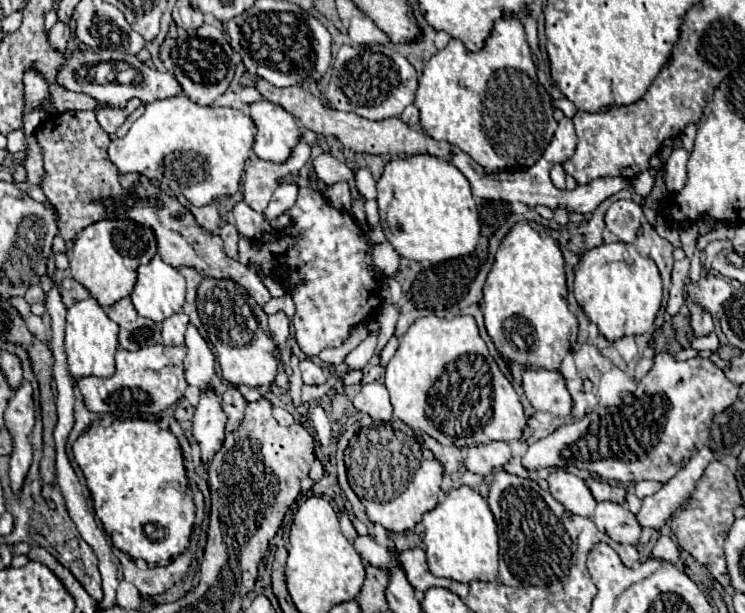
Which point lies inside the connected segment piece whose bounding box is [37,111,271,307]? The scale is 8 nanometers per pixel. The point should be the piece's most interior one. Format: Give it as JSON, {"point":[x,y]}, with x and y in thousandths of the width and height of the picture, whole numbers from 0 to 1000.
{"point":[106,294]}

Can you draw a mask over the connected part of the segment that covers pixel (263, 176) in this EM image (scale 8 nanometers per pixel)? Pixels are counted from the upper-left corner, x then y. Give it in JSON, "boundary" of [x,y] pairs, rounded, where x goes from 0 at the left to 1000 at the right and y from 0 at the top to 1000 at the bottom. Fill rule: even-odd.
{"boundary":[[[401,233],[388,263],[385,266],[361,266],[353,263],[348,256],[337,256],[329,266],[329,292],[326,292],[326,318],[329,318],[329,331],[353,347],[356,338],[361,334],[361,325],[366,318],[366,308],[374,305],[377,292],[383,292],[383,285],[391,285],[396,279],[401,279],[415,259],[415,237],[412,233]]]}

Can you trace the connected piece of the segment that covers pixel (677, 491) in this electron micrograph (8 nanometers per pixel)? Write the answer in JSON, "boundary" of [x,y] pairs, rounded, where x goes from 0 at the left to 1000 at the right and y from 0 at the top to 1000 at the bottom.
{"boundary":[[[944,729],[936,742],[928,746],[928,752],[903,778],[898,781],[879,808],[871,808],[863,814],[863,824],[855,837],[858,853],[866,860],[887,863],[895,847],[925,817],[925,808],[933,801],[936,785],[941,781],[946,762],[960,749],[957,736],[952,729]]]}

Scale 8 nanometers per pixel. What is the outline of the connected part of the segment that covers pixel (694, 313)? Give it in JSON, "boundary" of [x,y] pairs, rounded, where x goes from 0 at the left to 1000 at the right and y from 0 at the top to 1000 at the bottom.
{"boundary":[[[922,488],[922,504],[925,504],[925,520],[928,520],[928,533],[933,546],[949,546],[957,540],[957,524],[954,524],[952,507],[938,501],[928,488]]]}

